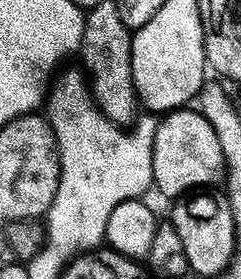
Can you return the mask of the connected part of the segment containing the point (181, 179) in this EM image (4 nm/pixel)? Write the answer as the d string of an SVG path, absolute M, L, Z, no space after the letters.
M177 110L159 121L152 147L152 182L155 191L180 198L193 190L208 190L225 183L221 146L213 126L199 110Z

